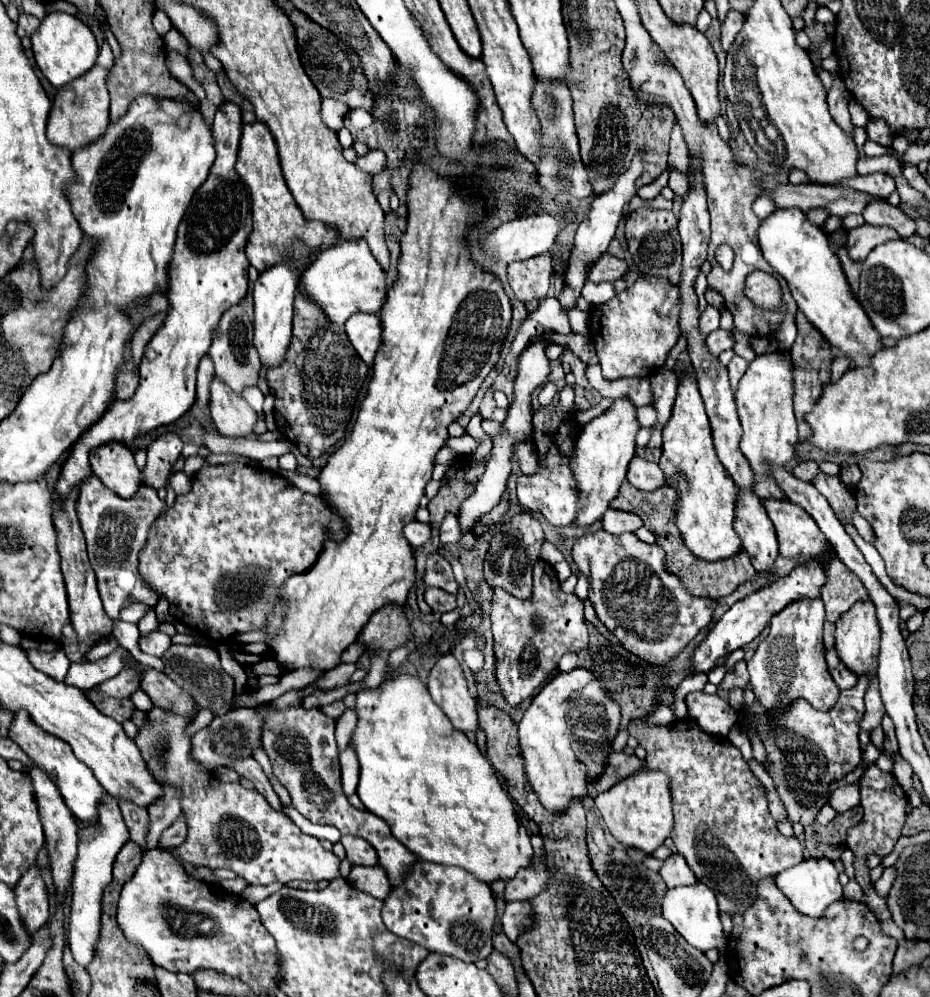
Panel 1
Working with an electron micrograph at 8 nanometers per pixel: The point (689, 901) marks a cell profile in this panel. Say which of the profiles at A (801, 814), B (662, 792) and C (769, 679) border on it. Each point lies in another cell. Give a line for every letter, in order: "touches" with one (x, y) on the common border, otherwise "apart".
A: apart
B: apart
C: apart

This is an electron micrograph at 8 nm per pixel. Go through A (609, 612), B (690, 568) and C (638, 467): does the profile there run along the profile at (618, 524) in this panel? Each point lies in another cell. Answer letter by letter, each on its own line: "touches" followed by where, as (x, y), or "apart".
A: touches (617, 534)
B: touches (630, 511)
C: apart

